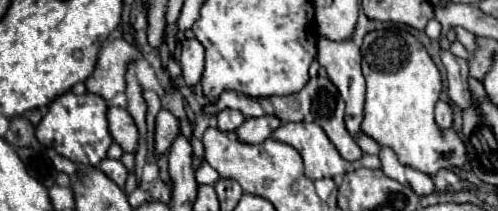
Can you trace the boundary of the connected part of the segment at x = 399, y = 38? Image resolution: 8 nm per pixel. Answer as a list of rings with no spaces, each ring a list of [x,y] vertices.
[[[381,29],[365,35],[361,55],[363,77],[367,81],[361,131],[379,145],[391,147],[403,165],[423,171],[429,177],[435,177],[441,169],[463,167],[467,163],[465,143],[453,127],[443,131],[433,117],[443,83],[441,73],[425,47],[409,31]]]

